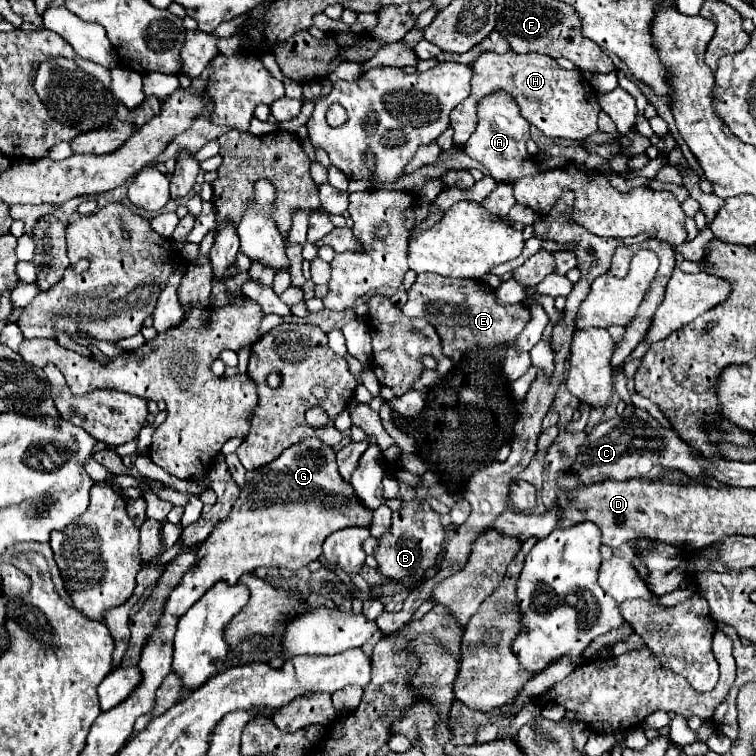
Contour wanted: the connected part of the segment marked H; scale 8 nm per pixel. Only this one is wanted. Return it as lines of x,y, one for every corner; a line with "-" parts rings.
483,52
473,64
471,94
449,114
453,128
453,144
465,144
477,126
477,100
487,96
491,90
507,90
521,108
521,116
549,138
583,140
597,132
597,94
579,70
561,68
551,56
543,54
495,54

